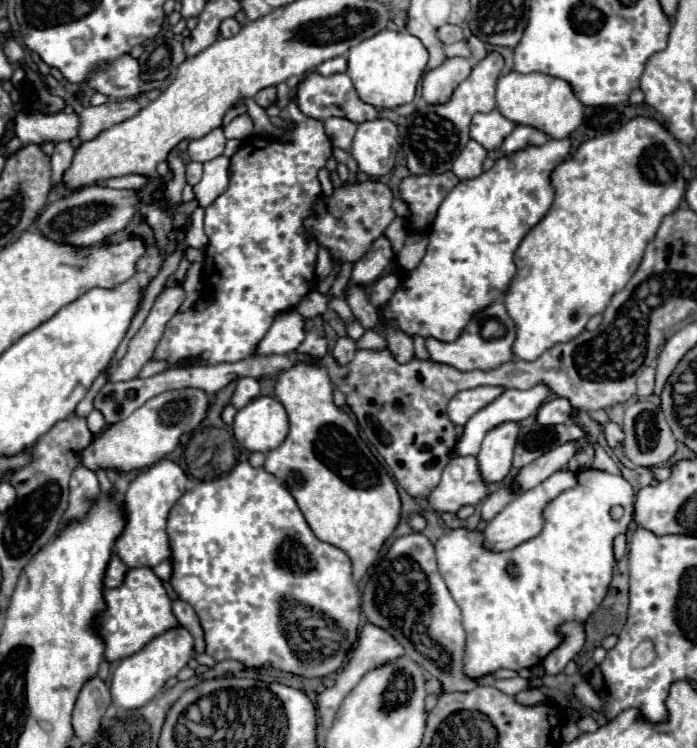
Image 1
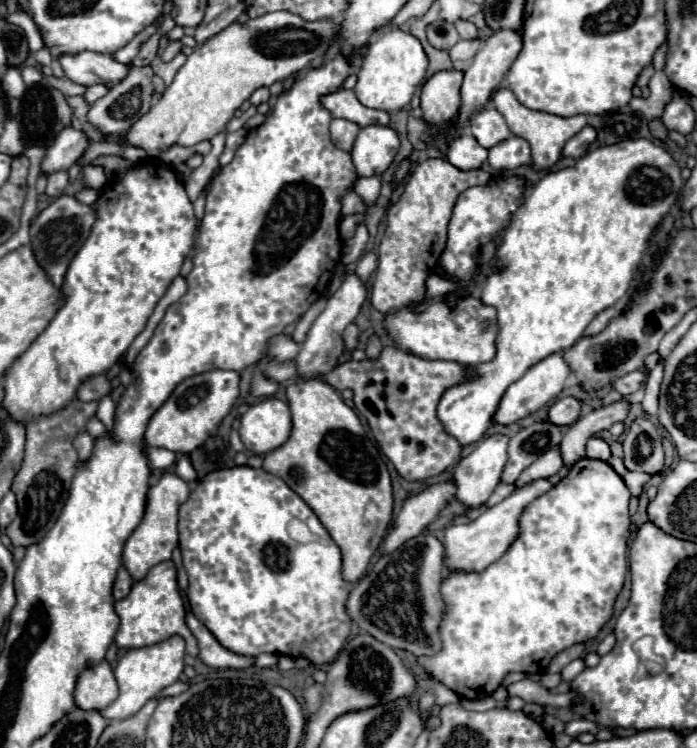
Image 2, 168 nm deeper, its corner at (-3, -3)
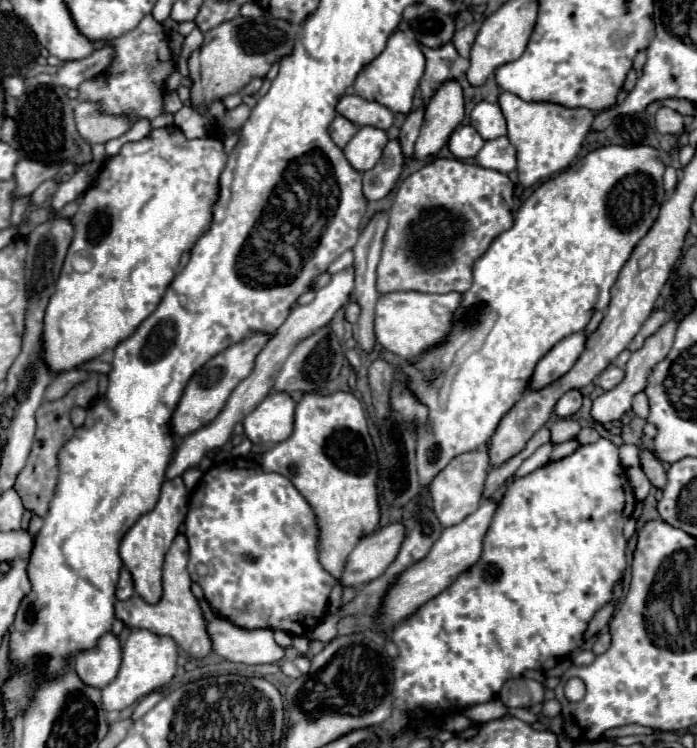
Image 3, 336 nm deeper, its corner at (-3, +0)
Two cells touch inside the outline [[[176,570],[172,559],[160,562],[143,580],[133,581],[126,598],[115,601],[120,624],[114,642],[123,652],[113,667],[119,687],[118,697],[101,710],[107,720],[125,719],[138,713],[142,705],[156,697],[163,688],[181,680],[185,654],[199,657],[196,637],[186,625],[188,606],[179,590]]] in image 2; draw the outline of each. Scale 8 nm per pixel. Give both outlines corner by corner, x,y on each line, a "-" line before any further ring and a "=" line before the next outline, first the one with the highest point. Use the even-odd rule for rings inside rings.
172,559
160,562
150,569
143,580
133,581
131,592
126,598
115,601
115,612
120,624
114,642
121,651
151,646
178,635
185,641
185,653
198,659
199,647
196,637
186,625
188,606
184,594
179,590
176,570
=
178,635
151,646
123,650
113,667
118,681
118,697
101,710
103,718
117,720
130,717
138,713
142,705
156,697
163,688
181,680
185,654
185,641

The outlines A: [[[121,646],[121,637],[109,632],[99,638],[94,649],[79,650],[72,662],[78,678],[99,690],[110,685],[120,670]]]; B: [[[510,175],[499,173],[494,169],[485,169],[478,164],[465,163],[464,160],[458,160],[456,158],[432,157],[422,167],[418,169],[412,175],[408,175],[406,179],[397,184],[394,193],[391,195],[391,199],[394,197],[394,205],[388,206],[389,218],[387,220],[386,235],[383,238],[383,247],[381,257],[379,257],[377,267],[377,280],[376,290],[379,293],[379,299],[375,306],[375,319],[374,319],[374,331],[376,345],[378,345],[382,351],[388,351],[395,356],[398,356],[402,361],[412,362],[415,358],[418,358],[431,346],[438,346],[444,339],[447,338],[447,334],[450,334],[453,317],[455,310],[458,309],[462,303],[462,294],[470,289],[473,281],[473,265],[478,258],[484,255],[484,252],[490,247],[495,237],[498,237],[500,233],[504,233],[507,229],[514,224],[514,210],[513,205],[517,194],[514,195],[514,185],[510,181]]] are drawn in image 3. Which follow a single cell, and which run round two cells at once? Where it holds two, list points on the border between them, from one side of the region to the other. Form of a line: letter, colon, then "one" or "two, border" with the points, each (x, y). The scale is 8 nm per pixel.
A: one
B: two, border (461, 294), (455, 291), (429, 293), (418, 290), (395, 290), (379, 295)

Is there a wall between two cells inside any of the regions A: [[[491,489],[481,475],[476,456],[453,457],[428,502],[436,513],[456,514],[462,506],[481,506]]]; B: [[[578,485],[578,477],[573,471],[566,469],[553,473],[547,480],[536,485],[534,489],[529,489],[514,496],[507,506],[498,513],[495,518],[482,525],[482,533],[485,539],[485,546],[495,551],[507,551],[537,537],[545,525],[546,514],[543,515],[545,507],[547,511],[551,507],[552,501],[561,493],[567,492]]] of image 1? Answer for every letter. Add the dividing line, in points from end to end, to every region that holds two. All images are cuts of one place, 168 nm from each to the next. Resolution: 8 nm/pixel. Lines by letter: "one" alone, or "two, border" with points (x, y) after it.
A: one
B: one

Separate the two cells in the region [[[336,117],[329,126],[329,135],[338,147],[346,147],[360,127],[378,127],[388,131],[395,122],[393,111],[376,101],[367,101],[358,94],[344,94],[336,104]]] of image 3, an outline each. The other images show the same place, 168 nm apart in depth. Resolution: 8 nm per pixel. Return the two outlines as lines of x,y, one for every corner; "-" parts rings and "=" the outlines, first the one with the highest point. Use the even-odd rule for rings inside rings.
344,94
336,104
336,112
358,127
378,127
388,131
395,122
393,111
376,101
367,101
358,94
=
336,114
335,119
330,123
329,135
338,147
343,148
352,140
352,137
356,135
359,129
358,125
354,125
352,121
348,121
346,117

